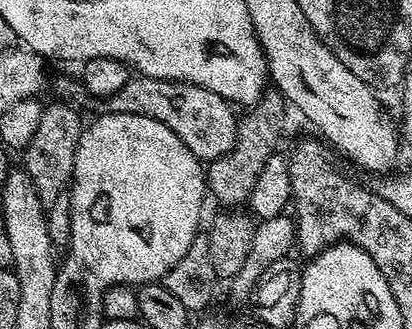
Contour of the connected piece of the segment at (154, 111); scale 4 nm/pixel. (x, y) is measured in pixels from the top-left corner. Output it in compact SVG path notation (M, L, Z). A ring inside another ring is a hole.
M134 75L131 76L128 83L124 83L124 87L120 87L120 91L116 91L116 95L105 98L104 105L112 113L131 113L132 115L142 113L146 117L164 123L164 127L168 127L174 132L182 140L184 147L188 147L188 151L192 151L192 155L203 163L209 163L215 161L218 157L228 155L228 151L232 151L232 147L238 138L239 118L236 116L235 106L220 95L192 83L165 81L155 77Z

